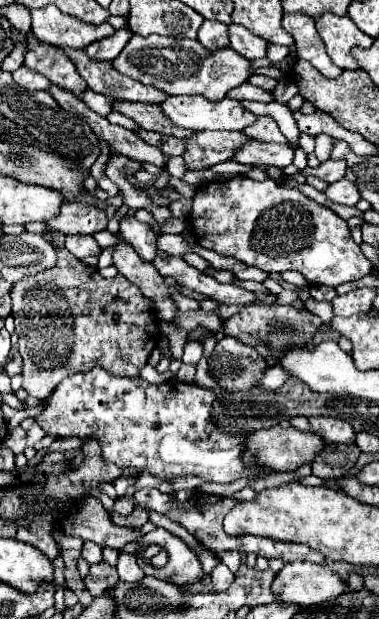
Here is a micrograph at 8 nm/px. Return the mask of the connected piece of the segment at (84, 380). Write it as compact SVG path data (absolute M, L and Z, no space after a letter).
M96 366L90 372L64 378L54 394L48 398L48 408L34 420L48 436L56 436L60 440L80 438L82 442L88 442L94 438L102 448L104 462L112 462L118 468L136 468L140 472L150 472L152 476L166 482L174 482L186 476L200 476L206 482L230 484L242 478L256 480L272 474L272 470L258 470L258 466L242 466L242 446L246 446L246 434L242 434L242 430L226 434L226 430L218 430L218 426L214 426L214 420L210 418L210 406L214 404L214 398L214 390L196 384L186 384L178 380L150 384L140 376L114 378L114 374L106 374L106 370Z

